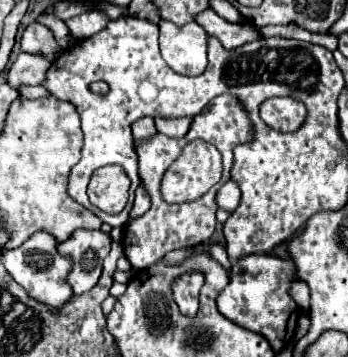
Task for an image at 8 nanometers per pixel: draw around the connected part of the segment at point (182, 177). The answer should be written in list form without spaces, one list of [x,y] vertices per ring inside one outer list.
[[[192,141],[184,147],[184,153],[178,161],[174,161],[174,165],[170,165],[170,169],[166,171],[164,179],[162,179],[162,197],[168,203],[186,203],[202,197],[212,185],[216,185],[220,181],[222,175],[222,157],[218,153],[218,149],[206,141]]]

